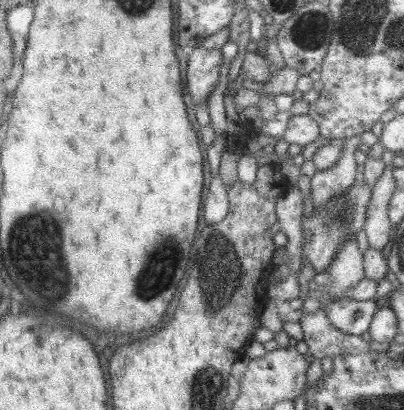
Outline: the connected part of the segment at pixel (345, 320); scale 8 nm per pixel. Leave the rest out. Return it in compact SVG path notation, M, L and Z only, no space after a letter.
M343 297L325 305L325 317L331 327L347 335L360 335L368 331L369 324L378 309L373 300L356 301Z

